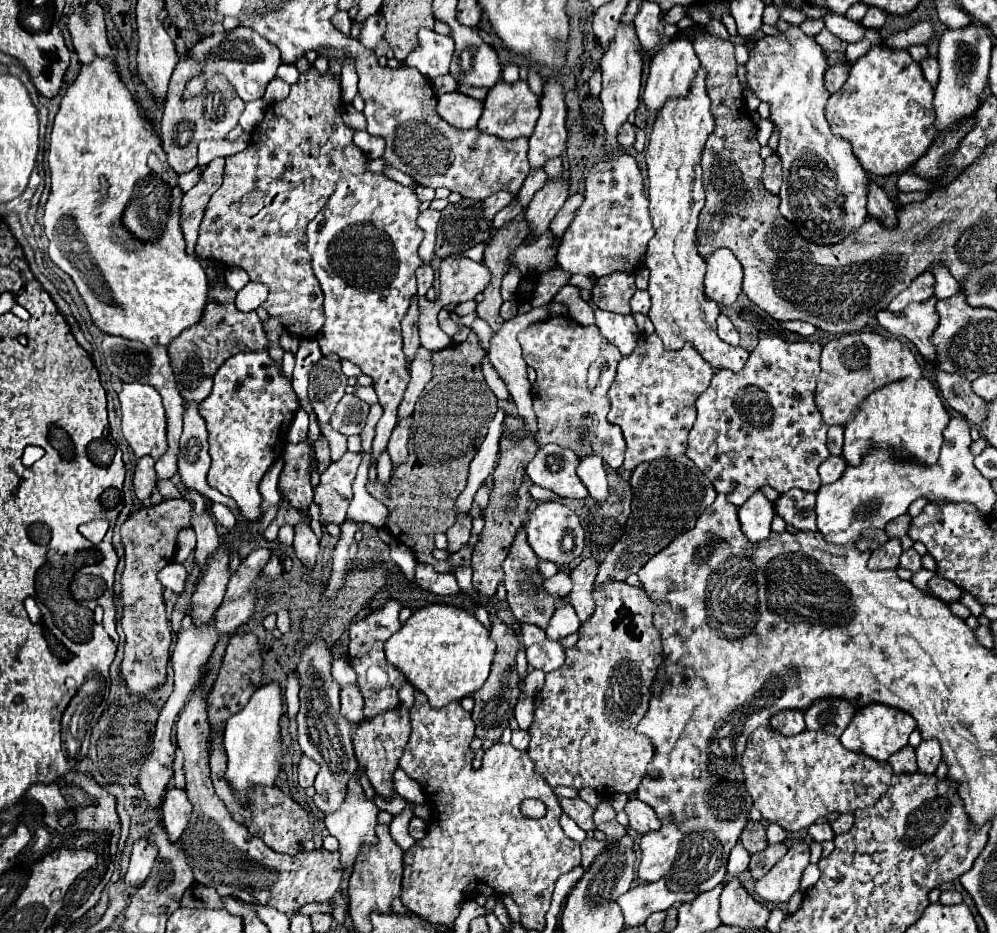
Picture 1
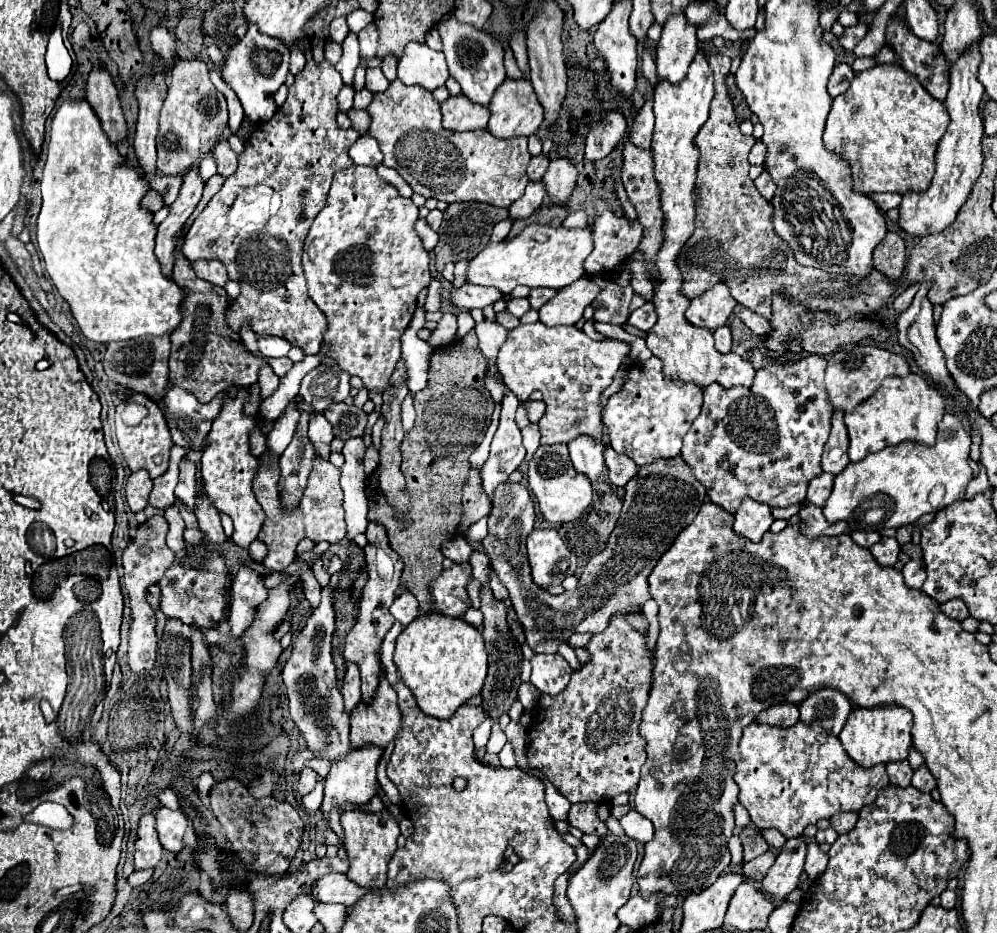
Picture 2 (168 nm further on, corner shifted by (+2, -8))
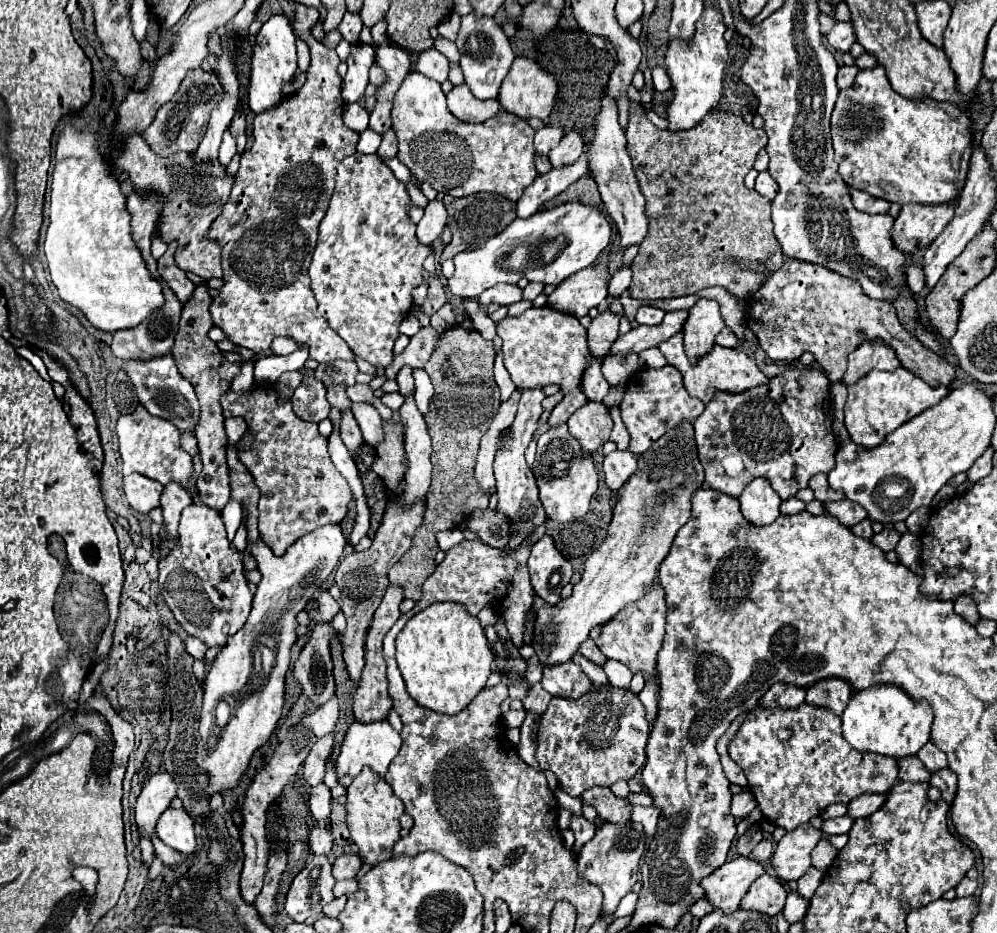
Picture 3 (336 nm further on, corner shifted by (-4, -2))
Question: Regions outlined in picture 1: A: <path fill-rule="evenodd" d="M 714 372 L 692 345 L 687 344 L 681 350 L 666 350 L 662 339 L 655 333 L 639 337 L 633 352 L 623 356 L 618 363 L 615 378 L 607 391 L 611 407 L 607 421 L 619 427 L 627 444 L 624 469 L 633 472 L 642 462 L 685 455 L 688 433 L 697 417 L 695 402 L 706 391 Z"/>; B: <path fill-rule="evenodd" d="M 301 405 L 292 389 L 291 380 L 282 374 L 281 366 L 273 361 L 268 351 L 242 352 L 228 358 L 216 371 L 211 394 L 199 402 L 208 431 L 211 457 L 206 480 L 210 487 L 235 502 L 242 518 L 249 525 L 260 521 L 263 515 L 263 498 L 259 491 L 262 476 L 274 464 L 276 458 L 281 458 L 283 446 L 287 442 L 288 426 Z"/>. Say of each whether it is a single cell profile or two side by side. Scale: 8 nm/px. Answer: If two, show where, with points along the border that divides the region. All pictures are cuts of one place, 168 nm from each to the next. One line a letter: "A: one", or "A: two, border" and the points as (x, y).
A: one
B: one

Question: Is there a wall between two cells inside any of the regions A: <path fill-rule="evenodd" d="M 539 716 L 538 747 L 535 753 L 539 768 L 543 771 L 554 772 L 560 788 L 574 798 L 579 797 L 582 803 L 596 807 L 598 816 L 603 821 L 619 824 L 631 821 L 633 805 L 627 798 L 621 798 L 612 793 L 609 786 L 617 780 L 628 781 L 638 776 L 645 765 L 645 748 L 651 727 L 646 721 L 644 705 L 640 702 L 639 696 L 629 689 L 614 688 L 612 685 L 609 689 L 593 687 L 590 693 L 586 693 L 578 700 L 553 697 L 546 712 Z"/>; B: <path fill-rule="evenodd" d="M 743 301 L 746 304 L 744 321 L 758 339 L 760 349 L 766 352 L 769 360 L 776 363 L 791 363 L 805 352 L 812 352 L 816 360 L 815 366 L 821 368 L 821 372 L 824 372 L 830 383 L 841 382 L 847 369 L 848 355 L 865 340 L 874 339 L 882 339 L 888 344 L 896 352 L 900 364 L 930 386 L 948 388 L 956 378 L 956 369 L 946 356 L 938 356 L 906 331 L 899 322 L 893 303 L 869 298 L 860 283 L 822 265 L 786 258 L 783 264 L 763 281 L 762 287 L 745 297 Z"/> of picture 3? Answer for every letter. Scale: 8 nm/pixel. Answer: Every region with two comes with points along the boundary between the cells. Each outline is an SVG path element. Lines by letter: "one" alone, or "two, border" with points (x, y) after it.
A: two, border (608, 787), (602, 785), (589, 787), (579, 797)
B: one

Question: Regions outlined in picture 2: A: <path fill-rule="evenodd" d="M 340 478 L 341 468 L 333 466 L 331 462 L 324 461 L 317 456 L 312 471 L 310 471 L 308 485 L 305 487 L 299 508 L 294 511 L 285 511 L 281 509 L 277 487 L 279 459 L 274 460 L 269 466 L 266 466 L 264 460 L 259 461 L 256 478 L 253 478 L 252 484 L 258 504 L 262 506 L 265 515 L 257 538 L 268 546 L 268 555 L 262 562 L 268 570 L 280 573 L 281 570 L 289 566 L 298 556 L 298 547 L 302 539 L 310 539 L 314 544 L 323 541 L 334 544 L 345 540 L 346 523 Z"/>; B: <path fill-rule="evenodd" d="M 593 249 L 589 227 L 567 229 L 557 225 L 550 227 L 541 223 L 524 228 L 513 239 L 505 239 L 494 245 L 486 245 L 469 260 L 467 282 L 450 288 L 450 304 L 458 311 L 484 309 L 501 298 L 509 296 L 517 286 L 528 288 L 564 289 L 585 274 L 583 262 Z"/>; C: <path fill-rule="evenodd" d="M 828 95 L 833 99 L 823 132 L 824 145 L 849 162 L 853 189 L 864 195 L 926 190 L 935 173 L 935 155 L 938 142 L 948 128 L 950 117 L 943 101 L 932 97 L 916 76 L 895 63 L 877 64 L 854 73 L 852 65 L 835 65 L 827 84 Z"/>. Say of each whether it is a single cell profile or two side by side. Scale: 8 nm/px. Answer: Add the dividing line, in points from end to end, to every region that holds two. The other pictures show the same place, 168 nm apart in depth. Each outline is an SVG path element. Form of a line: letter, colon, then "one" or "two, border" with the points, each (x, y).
A: one
B: two, border (467, 281), (473, 284), (493, 286), (504, 296)
C: two, border (855, 73), (847, 89), (832, 98)

